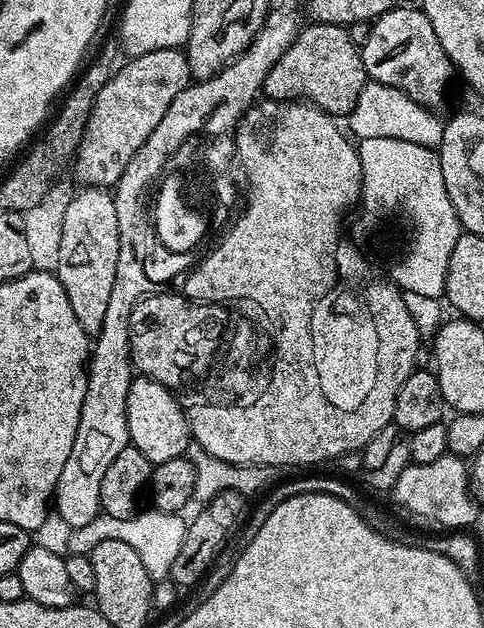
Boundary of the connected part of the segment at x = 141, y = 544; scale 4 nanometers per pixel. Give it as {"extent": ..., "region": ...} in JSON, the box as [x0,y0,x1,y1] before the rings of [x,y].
{"extent":[67,508,187,581],"region":[[[155,508],[139,511],[132,519],[113,518],[100,512],[96,518],[85,526],[72,528],[68,537],[67,555],[85,556],[104,541],[120,541],[132,546],[136,554],[140,555],[140,562],[144,563],[150,579],[153,581],[169,577],[172,563],[180,554],[181,543],[184,542],[187,521],[179,513],[167,513]]]}

